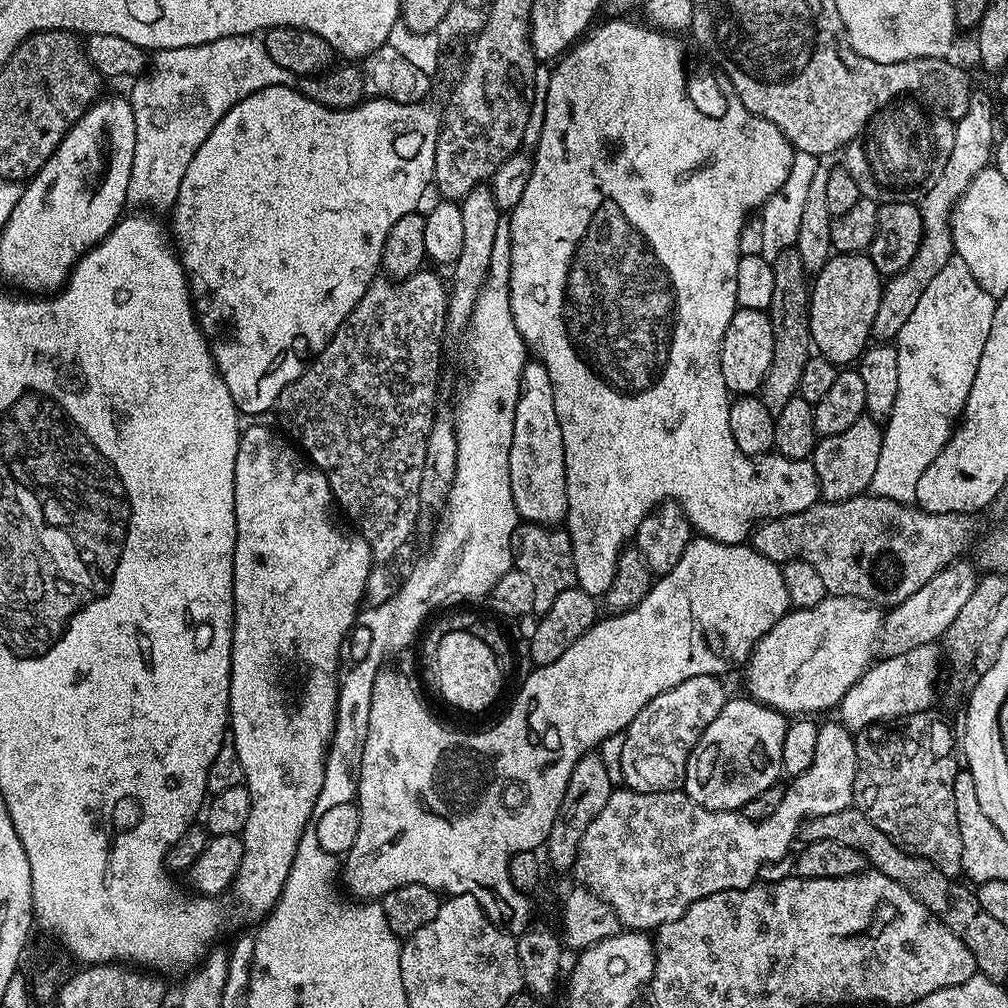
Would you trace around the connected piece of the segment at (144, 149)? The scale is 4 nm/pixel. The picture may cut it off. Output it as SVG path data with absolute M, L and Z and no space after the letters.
M231 36L202 46L164 48L153 56L150 67L133 83L137 84L130 95L136 133L128 204L161 214L175 206L190 158L210 138L210 130L222 122L225 114L242 98L250 98L263 88L296 88L298 77L290 70L282 70L256 36Z

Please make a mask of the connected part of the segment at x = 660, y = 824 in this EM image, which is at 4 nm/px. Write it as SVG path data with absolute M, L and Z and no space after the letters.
M824 722L820 724L820 729L818 730L818 746L814 750L814 762L810 762L810 766L801 776L791 777L790 783L785 787L782 802L778 802L778 810L774 810L774 814L770 814L770 818L766 818L765 820L754 820L751 816L740 810L735 812L706 810L702 806L698 806L698 802L691 800L682 790L633 792L630 788L623 786L617 787L610 794L606 806L602 806L602 811L598 813L598 818L594 818L594 822L590 822L590 826L586 826L586 834L582 834L582 842L578 846L578 854L576 855L574 865L574 873L576 872L575 883L587 888L588 891L594 893L598 898L602 898L602 902L606 902L611 906L614 914L619 918L621 925L625 929L655 930L662 927L666 922L674 922L674 918L682 915L694 902L706 898L710 894L729 892L730 890L742 890L743 888L748 888L751 884L757 883L760 871L764 865L778 863L788 856L788 847L795 842L796 836L798 840L805 820L813 820L816 816L825 816L826 814L838 814L838 810L846 810L847 808L853 807L852 795L854 794L855 773L856 742L853 735L849 732L849 729L845 728L839 722L833 722L833 724L826 724Z

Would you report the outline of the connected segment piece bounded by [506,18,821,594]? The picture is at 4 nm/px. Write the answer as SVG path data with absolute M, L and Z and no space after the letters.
M608 18L608 19L605 19L605 20L604 20L604 21L603 21L603 22L604 22L604 23L605 23L605 24L600 24L600 23L597 23L597 24L596 24L596 25L595 25L595 27L593 27L593 28L592 28L592 29L591 29L591 31L589 31L589 32L588 32L588 33L587 33L587 35L585 35L585 36L584 36L584 37L583 37L583 39L581 39L581 40L580 40L580 41L579 41L579 43L577 43L577 44L576 44L576 45L575 45L575 47L573 47L573 48L572 48L572 49L571 49L571 50L569 50L569 51L567 51L567 52L565 52L565 53L564 53L564 55L563 55L563 56L561 56L561 57L559 57L559 60L558 60L558 63L557 63L557 64L556 64L556 65L555 65L555 67L556 67L556 66L557 66L557 68L556 68L556 69L554 69L554 70L553 70L553 72L552 72L552 77L550 77L550 78L549 78L549 80L548 80L548 93L546 93L546 94L545 94L545 96L544 96L544 93L543 93L543 96L542 96L542 104L543 104L543 100L544 100L544 129L542 129L542 130L541 130L541 132L540 132L540 137L538 137L538 138L537 138L537 140L536 140L536 152L535 152L535 151L534 151L534 155L533 155L533 156L532 156L532 173L531 173L531 174L530 174L530 182L526 182L526 190L522 190L522 198L518 198L518 206L514 206L514 207L513 207L513 208L512 208L512 209L511 209L511 210L510 210L510 215L509 215L509 216L512 216L512 217L510 217L510 218L508 218L508 217L507 217L507 220L506 220L506 223L507 223L507 225L508 225L508 229L509 229L509 230L510 230L510 242L511 242L511 243L512 243L512 245L511 245L511 246L510 246L510 262L511 262L511 263L512 263L512 265L511 265L511 266L510 266L510 310L511 310L511 311L512 311L512 313L513 313L513 314L514 314L514 326L518 326L518 334L522 334L522 338L523 338L523 339L524 339L524 346L525 346L525 349L527 349L527 351L528 351L528 352L529 352L529 353L531 353L531 355L532 355L532 356L533 356L533 357L535 357L535 359L537 359L537 360L539 360L539 361L540 361L540 363L541 363L541 364L544 364L544 365L545 365L545 366L546 366L546 374L550 374L550 382L551 382L551 383L552 383L552 385L553 385L553 386L554 386L554 410L558 410L558 422L559 422L559 423L560 423L560 425L561 425L561 426L562 426L562 446L563 446L563 447L564 447L564 469L565 469L565 470L566 470L566 498L567 498L567 499L568 499L568 515L567 515L567 517L566 517L566 531L567 531L567 534L568 534L568 537L569 537L569 538L570 538L570 542L571 542L571 543L572 543L572 549L573 549L573 550L574 550L574 570L575 570L575 571L576 571L576 583L577 583L577 585L580 585L580 586L582 586L582 587L583 587L583 589L584 589L584 591L586 591L586 592L590 592L590 593L593 593L593 594L606 594L606 593L608 593L608 591L609 591L609 590L610 590L610 582L614 582L614 570L615 570L615 569L616 569L616 563L617 563L617 562L618 562L618 558L619 558L619 557L620 557L620 554L621 554L621 552L623 552L623 551L624 551L624 549L625 549L625 547L626 547L626 545L627 545L627 544L628 544L628 543L629 543L629 541L631 541L631 540L632 540L632 539L633 539L633 537L635 537L635 535L636 535L636 531L637 531L637 530L638 530L638 526L639 526L639 525L640 525L640 524L641 524L641 523L642 523L642 522L643 522L643 520L644 520L644 519L646 519L646 518L647 518L647 517L648 517L648 515L650 515L650 514L651 514L651 512L654 512L654 511L656 511L656 509L657 509L657 507L658 507L658 506L660 506L660 505L663 505L663 504L664 504L664 503L665 503L665 502L675 502L675 503L676 503L676 504L677 504L677 505L678 505L678 506L679 506L679 508L680 508L680 509L681 509L681 510L683 510L683 512L684 512L684 516L685 516L685 517L686 517L686 518L687 518L687 519L688 519L688 520L689 520L689 522L691 522L691 524L692 524L692 527L693 527L693 529L695 529L695 531L696 531L696 532L697 532L697 533L699 533L699 535L700 535L700 536L701 536L701 537L704 537L704 538L707 538L707 539L709 539L709 540L717 540L717 542L718 542L718 543L719 543L719 544L742 544L742 543L745 543L745 541L747 541L747 540L748 540L748 539L749 539L749 536L750 536L750 533L751 533L751 531L752 531L752 529L753 529L753 527L754 527L754 526L755 526L755 525L757 525L757 524L759 524L759 523L761 523L761 522L763 522L763 521L766 521L766 520L777 520L777 519L778 519L778 518L782 518L782 517L783 517L783 516L789 516L789 515L790 515L790 514L798 514L798 513L799 513L799 512L801 512L801 511L802 511L802 510L806 510L806 509L807 509L807 508L809 508L809 507L810 507L810 506L814 506L814 505L815 505L815 504L816 504L816 503L817 503L817 502L818 502L818 501L819 501L819 500L820 500L820 499L821 499L821 495L820 495L820 487L819 487L819 486L818 486L818 474L817 474L817 473L816 473L816 471L815 471L815 470L814 470L814 466L813 466L813 465L812 465L812 461L811 461L811 459L806 459L806 460L791 460L791 459L790 459L790 458L786 458L786 457L785 457L785 456L782 456L782 455L779 455L779 454L765 454L765 455L762 455L762 456L758 456L758 457L755 457L755 459L753 459L753 457L750 457L750 456L747 456L747 454L745 454L745 453L744 453L744 452L743 452L743 451L742 451L742 450L738 450L738 446L737 446L737 445L736 445L736 443L735 443L735 442L734 442L734 438L733 438L733 437L732 437L732 435L731 435L731 434L730 434L730 422L729 422L729 421L728 421L728 406L729 406L729 403L730 403L730 393L729 393L729 391L728 391L728 387L727 387L727 386L726 386L726 382L725 382L725 381L724 381L724 379L723 379L723 378L722 378L722 370L721 370L721 369L720 369L720 347L721 347L721 346L722 346L722 338L723 338L723 337L724 337L724 335L725 335L725 334L726 334L726 326L730 326L730 318L734 318L734 314L735 314L735 313L736 313L736 309L737 309L737 306L736 306L736 295L735 295L735 294L734 294L734 282L735 282L735 281L736 281L736 275L737 275L737 274L738 274L738 262L739 262L739 261L740 261L740 258L741 258L741 254L740 254L740 247L739 247L739 246L738 246L738 238L739 238L739 237L740 237L740 231L741 231L741 230L742 230L742 226L743 226L743 225L744 225L744 222L745 222L745 219L746 219L746 214L752 214L752 213L755 213L755 212L756 212L756 211L757 211L757 210L759 210L759 209L761 209L761 208L763 208L763 207L764 207L764 204L765 204L765 202L767 202L767 200L769 200L769 199L770 199L770 197L771 197L771 196L773 196L773 195L774 195L774 193L776 193L776 191L777 191L777 190L778 190L778 186L782 186L782 182L786 182L786 174L790 174L790 166L791 166L791 165L792 165L792 153L793 153L793 151L794 151L794 149L793 149L793 147L792 147L792 143L791 143L791 142L790 142L790 141L788 141L788 140L787 140L787 138L785 138L785 136L784 136L784 135L783 135L783 134L782 134L782 130L778 130L778 126L774 126L774 122L766 122L766 118L762 118L762 117L761 117L761 116L756 116L756 115L755 115L755 114L754 114L754 113L752 113L752 112L748 112L748 111L747 111L747 110L746 110L746 106L742 106L742 102L741 102L741 101L740 101L740 99L739 99L739 98L736 98L736 99L733 99L733 100L732 100L732 101L731 101L731 103L729 103L729 104L728 104L728 105L727 105L727 108L726 108L726 110L725 110L725 113L724 113L724 114L722 114L722 116L721 116L721 117L720 117L720 118L708 118L708 117L704 117L704 116L703 116L703 115L702 115L702 114L700 114L700 113L699 113L699 112L698 112L698 110L697 110L697 109L696 109L696 105L695 105L695 103L694 103L694 101L692 101L692 100L691 100L691 99L690 99L690 98L689 98L689 97L688 97L688 81L689 81L689 79L690 79L690 76L689 76L689 73L687 73L687 74L686 74L686 73L684 73L684 52L683 52L683 50L682 50L682 49L680 49L680 44L679 44L679 42L678 42L678 41L676 41L676 40L679 40L679 39L676 39L676 38L675 38L675 37L674 37L674 36L673 36L673 35L670 35L670 34L669 34L669 33L667 33L667 32L661 32L661 31L659 31L659 30L657 30L657 29L655 29L655 28L653 28L653 27L651 27L651 26L645 26L645 25L644 25L644 24L643 24L643 23L641 23L641 24L642 24L642 25L640 25L640 24L631 24L631 22L630 22L630 21L631 21L631 19L628 19L628 18Z

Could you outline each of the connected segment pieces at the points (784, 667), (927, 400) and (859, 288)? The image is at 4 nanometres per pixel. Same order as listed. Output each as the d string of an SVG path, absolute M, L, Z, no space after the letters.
M825 595L818 606L792 608L756 643L748 655L748 662L742 668L744 684L748 687L747 695L759 704L785 714L816 714L812 712L835 709L842 702L846 690L850 690L850 686L862 678L865 670L872 667L872 648L874 652L881 623L882 612L879 607L854 602L851 596Z
M953 255L949 264L930 278L930 286L926 286L922 298L918 298L914 314L910 314L906 326L902 326L894 341L898 358L898 398L894 398L894 410L883 425L884 437L871 495L906 505L915 501L918 478L922 478L926 466L938 458L952 437L952 430L966 406L966 398L970 398L970 386L974 386L974 374L978 374L978 358L982 358L984 338L990 334L993 311L993 297L979 288L974 274L970 274L970 266L966 266L960 256Z
M845 252L829 256L826 266L815 273L810 284L808 325L813 349L834 365L855 365L864 349L869 347L881 291L880 271L868 255Z

